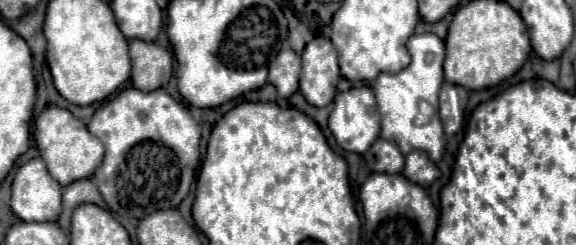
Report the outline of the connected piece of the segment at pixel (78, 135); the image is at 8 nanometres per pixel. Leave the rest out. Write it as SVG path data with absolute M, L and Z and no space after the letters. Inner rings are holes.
M57 105L45 107L41 111L41 115L35 119L35 143L37 143L37 149L43 157L49 173L53 173L53 177L57 177L57 181L63 187L73 181L91 177L103 157L101 141L97 141L97 137L93 137L87 131L87 127L81 119L73 117L71 111L57 107Z

